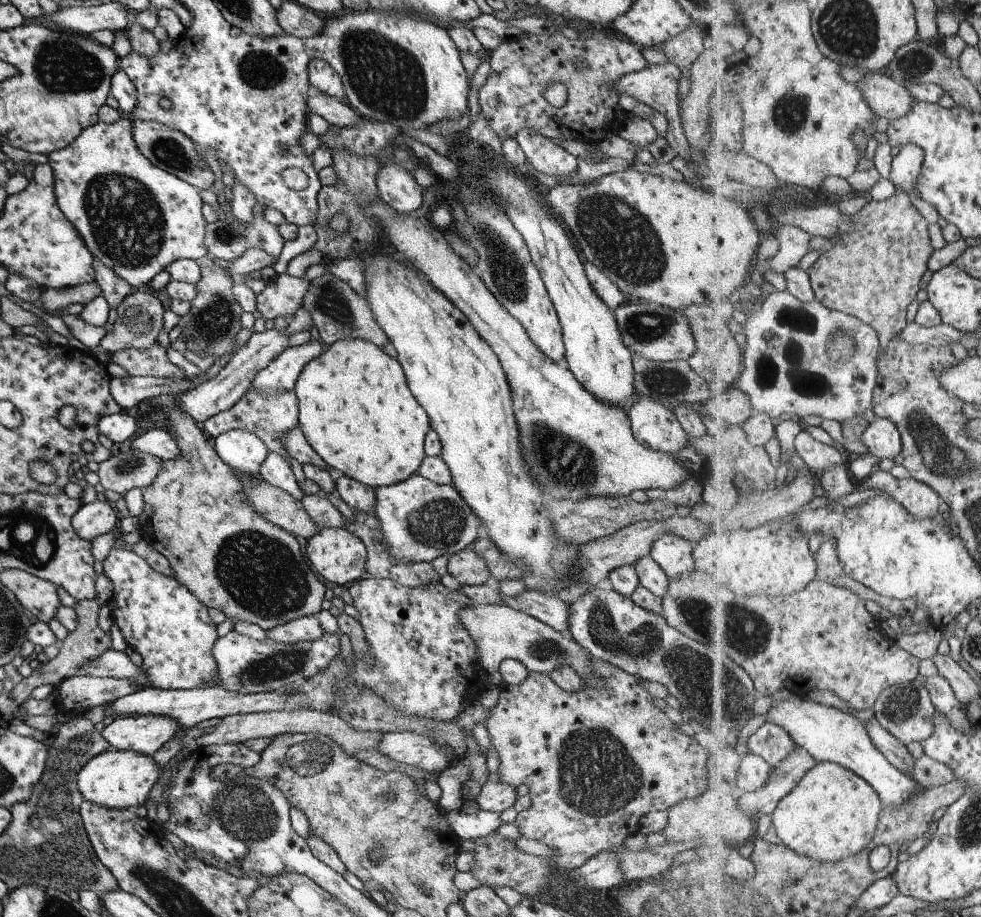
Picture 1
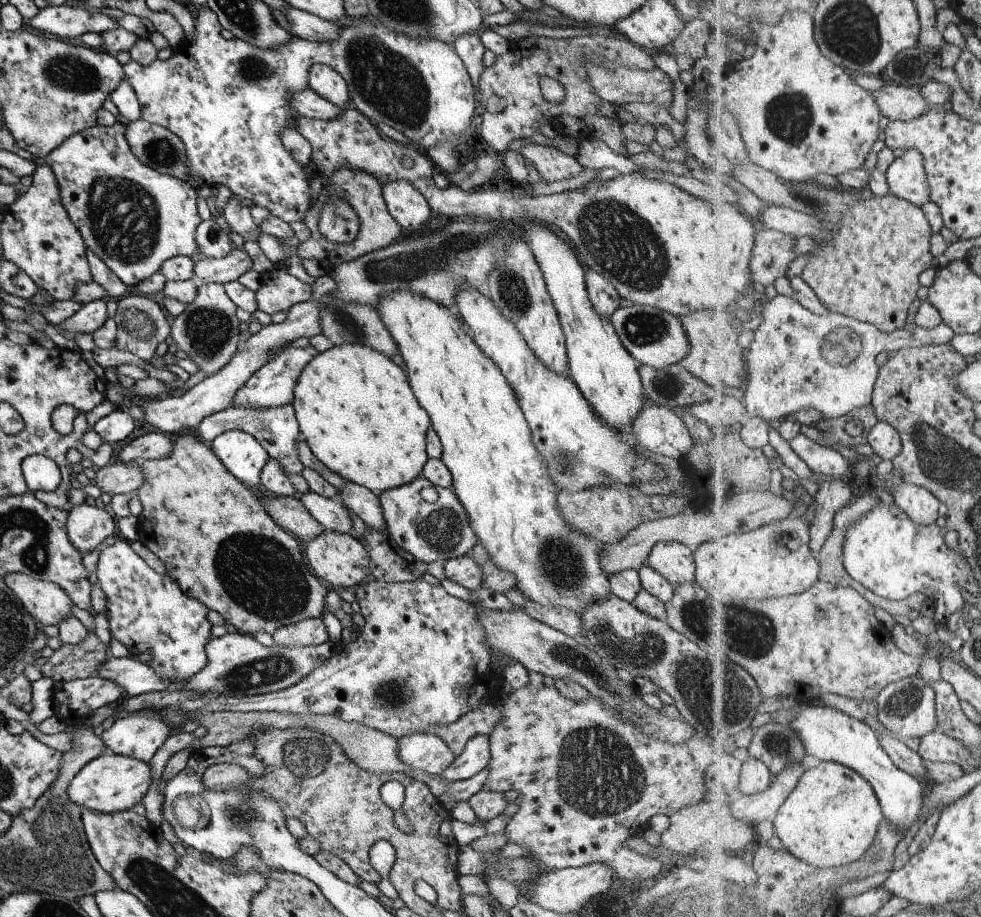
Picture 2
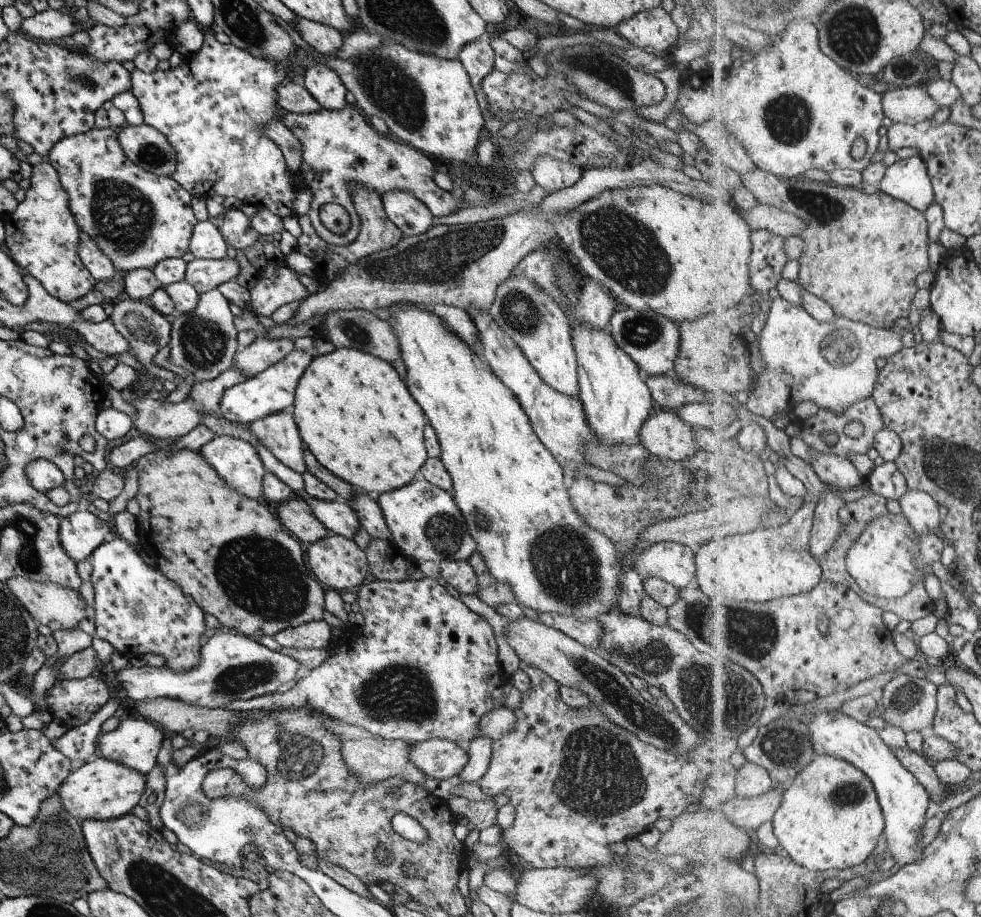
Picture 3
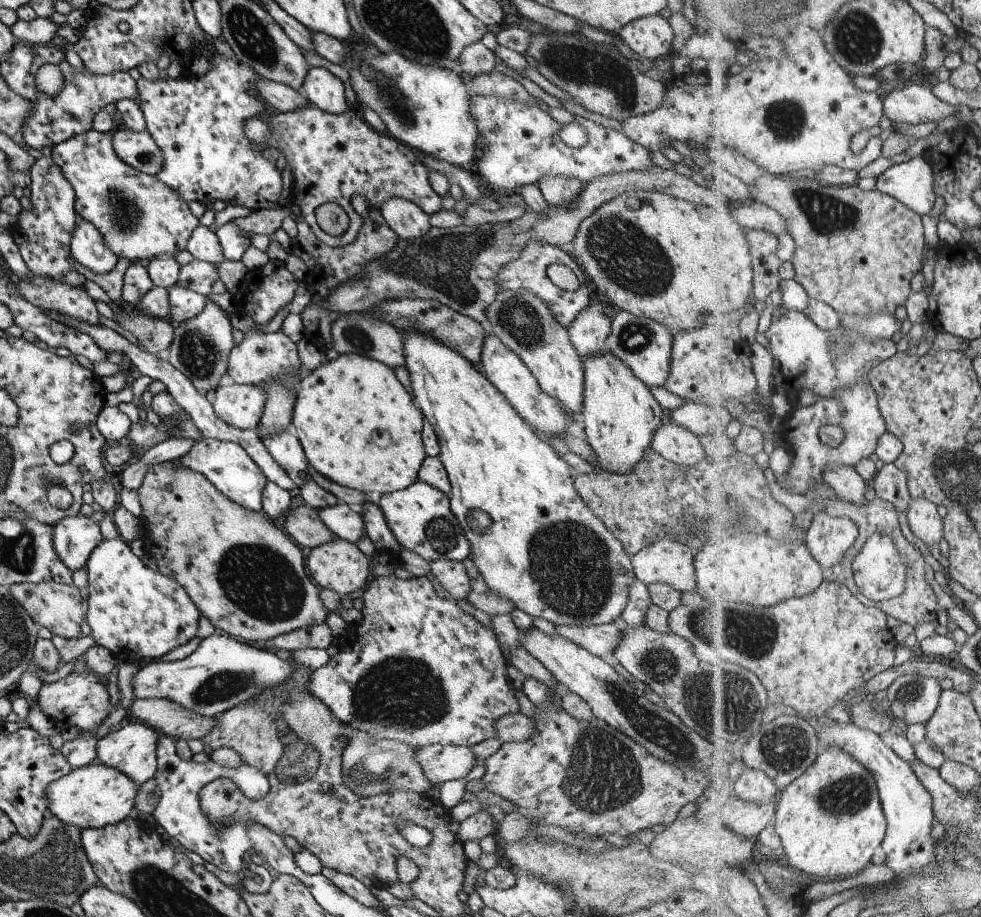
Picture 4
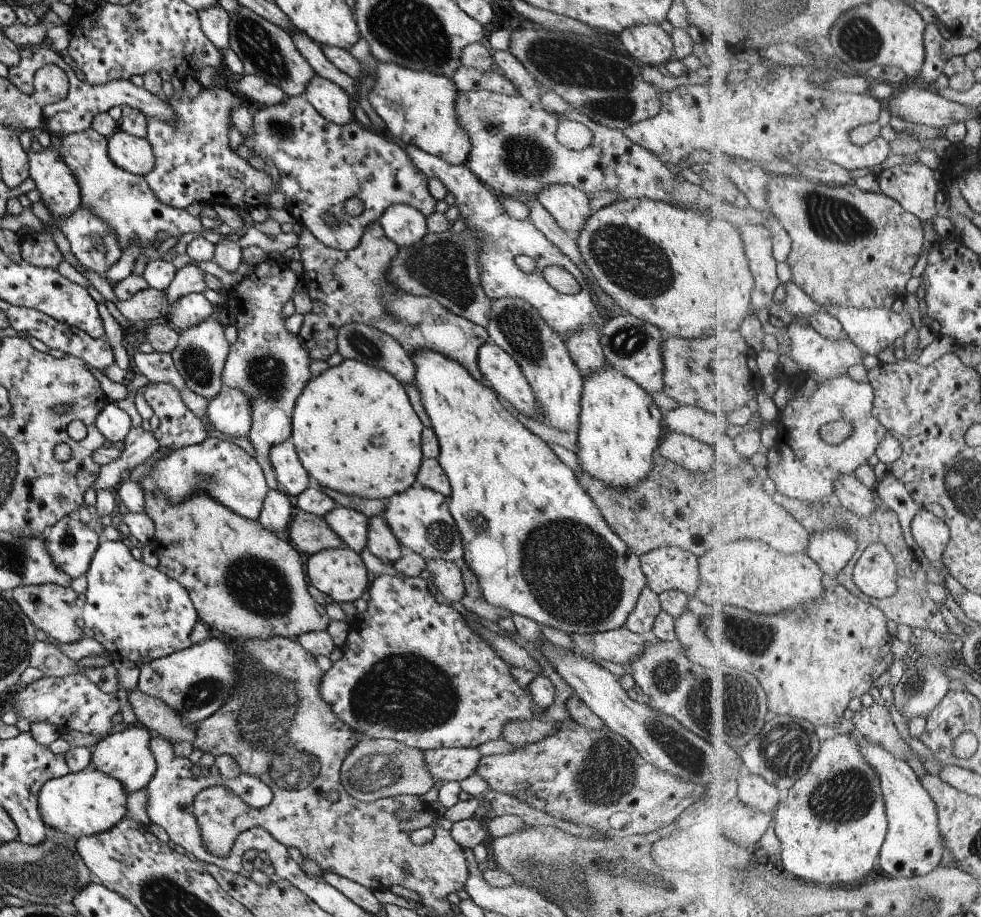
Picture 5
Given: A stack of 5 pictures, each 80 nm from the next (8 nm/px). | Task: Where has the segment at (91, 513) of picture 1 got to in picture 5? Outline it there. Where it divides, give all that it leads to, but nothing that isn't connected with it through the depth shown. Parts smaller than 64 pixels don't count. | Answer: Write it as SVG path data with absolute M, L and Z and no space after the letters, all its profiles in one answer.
M64 516L47 529L43 540L54 565L75 578L85 574L99 536L91 525Z

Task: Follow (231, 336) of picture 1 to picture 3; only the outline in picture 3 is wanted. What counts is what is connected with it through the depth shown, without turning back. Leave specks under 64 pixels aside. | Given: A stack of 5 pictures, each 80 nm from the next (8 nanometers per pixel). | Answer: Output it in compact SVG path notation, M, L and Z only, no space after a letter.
M216 289L206 290L198 293L198 299L193 310L178 314L170 318L170 339L168 361L181 367L186 373L191 373L197 381L208 381L219 376L221 372L227 370L234 362L234 352L239 349L235 341L235 327L233 327L233 315L229 311L229 301Z

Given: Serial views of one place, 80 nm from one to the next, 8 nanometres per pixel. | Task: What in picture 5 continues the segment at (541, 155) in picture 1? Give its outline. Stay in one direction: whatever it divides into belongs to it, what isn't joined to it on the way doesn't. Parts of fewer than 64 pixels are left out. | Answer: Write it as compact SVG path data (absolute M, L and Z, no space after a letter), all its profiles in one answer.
M553 183L535 194L557 226L574 237L591 214L586 194L570 184Z

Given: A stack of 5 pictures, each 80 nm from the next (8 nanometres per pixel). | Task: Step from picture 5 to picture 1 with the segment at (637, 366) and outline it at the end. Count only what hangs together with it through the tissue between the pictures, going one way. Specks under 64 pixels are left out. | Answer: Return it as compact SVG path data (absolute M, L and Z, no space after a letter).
M624 301L612 310L622 343L631 353L652 361L686 361L693 351L694 336L683 313L660 304L645 301Z

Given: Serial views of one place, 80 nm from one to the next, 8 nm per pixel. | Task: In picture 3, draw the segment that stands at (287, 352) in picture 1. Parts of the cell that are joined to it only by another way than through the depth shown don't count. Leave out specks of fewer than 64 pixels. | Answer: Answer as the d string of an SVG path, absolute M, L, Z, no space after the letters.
M296 349L289 351L289 354L286 354L280 361L270 364L260 373L246 378L242 383L228 388L222 395L215 414L219 418L229 420L231 424L237 424L248 423L263 418L267 414L290 409L294 402L294 386L311 359L311 354L307 351Z

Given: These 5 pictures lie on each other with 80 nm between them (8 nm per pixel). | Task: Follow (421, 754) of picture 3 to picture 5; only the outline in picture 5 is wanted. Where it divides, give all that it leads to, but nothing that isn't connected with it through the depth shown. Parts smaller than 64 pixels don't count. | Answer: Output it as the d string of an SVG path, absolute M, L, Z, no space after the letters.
M441 747L422 752L425 768L434 781L459 782L476 772L481 758L476 748Z

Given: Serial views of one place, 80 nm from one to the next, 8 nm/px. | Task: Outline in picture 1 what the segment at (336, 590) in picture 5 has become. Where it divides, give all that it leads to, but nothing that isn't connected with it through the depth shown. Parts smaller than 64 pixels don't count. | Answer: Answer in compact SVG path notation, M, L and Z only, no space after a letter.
M323 527L313 533L305 544L305 554L312 570L317 576L333 582L339 587L346 586L354 580L363 579L366 552L363 543L348 529L343 527Z

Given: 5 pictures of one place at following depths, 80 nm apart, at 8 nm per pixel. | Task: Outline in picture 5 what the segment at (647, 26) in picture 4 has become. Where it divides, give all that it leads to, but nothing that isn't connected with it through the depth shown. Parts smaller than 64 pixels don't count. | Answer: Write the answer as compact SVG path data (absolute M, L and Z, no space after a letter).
M641 23L618 34L629 56L646 65L657 66L672 56L671 37L658 24Z

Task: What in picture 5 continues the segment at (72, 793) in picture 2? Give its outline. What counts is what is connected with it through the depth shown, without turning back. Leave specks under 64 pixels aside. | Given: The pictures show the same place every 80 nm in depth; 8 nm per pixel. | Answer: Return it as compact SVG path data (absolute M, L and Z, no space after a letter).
M91 762L76 773L45 781L37 795L38 811L47 827L53 827L62 833L79 837L97 834L115 826L126 814L126 794L124 786L112 776L97 770Z

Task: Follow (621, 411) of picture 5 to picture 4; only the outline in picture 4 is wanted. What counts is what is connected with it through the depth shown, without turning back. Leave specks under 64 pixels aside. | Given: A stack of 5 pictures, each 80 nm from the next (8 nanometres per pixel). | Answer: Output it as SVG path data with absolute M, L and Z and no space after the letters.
M609 351L583 357L582 377L582 403L578 418L583 421L583 436L599 465L593 469L632 477L636 462L648 450L650 438L660 425L662 408L649 388Z

